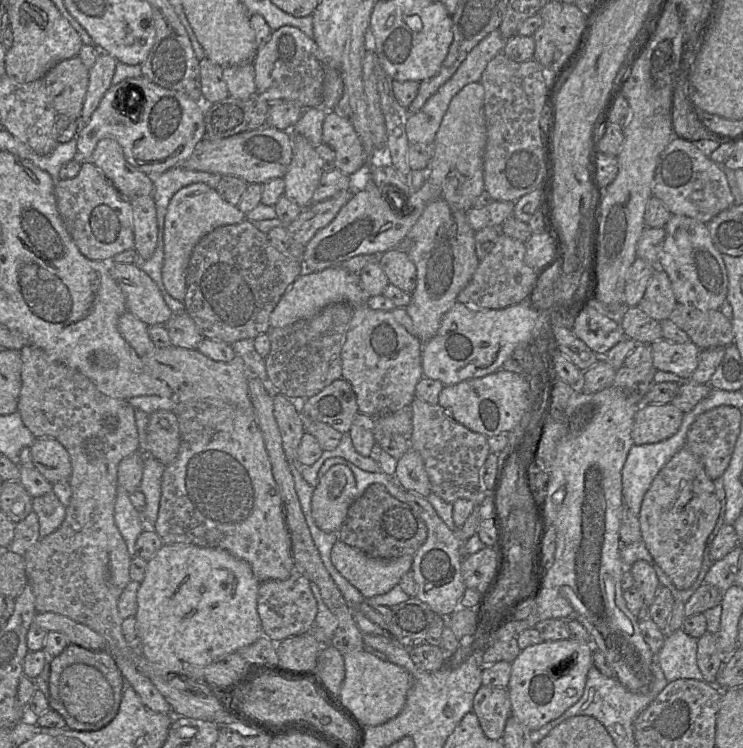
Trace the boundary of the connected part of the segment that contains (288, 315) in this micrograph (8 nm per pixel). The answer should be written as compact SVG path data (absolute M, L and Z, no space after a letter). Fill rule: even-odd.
M333 266L320 272L300 275L280 298L270 315L270 328L281 328L300 320L312 318L326 306L347 302L353 308L366 304L368 296L361 286L360 276L342 266Z

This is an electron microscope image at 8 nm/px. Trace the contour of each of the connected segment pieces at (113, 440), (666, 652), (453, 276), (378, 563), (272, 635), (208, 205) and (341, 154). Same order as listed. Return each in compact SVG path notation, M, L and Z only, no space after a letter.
M26 345L19 351L22 367L17 410L22 421L35 438L51 437L60 442L67 450L72 464L69 478L72 496L63 523L53 533L40 538L24 554L27 584L31 586L35 597L35 609L37 613L53 612L66 616L100 634L106 641L107 651L125 676L126 685L133 687L141 702L156 713L171 714L169 703L150 679L135 667L135 653L140 651L127 644L122 632L123 619L118 612L118 600L131 581L132 560L115 522L118 466L125 457L140 451L135 409L128 400L103 394L81 372L55 360L41 348Z
M681 628L665 636L655 660L668 682L680 678L703 679L697 665L697 639Z
M443 199L433 200L427 204L421 216L407 234L407 237L411 240L411 247L407 254L416 266L417 284L410 294L411 300L405 309L413 321L416 336L422 342L426 342L435 336L443 315L456 303L459 293L469 283L480 264L475 252L475 231L468 224L465 212L452 208Z
M337 540L331 550L331 560L340 574L368 599L385 594L398 585L403 575L411 570L413 555L403 555L394 559L372 558L359 549Z
M296 569L286 580L260 582L257 611L261 619L263 635L274 643L307 633L314 625L317 610L317 600L310 588L310 580Z
M194 183L178 190L171 198L164 219L164 259L162 281L167 292L176 300L183 301L186 293L186 275L195 245L214 229L238 224L245 219L238 206L220 197L216 189L203 183Z
M328 111L322 126L322 141L335 152L335 168L346 175L355 174L366 163L366 155L351 122Z

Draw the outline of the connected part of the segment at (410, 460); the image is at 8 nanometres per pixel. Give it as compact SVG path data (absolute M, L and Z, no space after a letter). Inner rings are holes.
M413 448L398 459L394 477L404 490L415 491L424 497L432 493L423 459Z

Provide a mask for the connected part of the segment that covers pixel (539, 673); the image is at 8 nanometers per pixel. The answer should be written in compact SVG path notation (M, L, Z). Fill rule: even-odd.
M570 639L543 641L522 649L511 663L507 687L512 716L530 731L560 717L583 695L592 654L589 645Z

